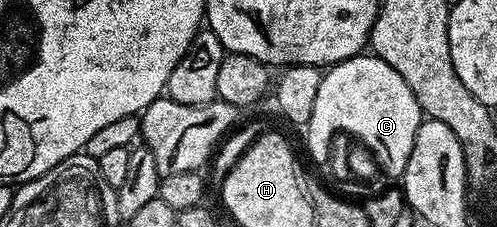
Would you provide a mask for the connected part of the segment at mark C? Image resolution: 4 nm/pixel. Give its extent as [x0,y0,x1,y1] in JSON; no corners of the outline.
[306,53,421,181]

